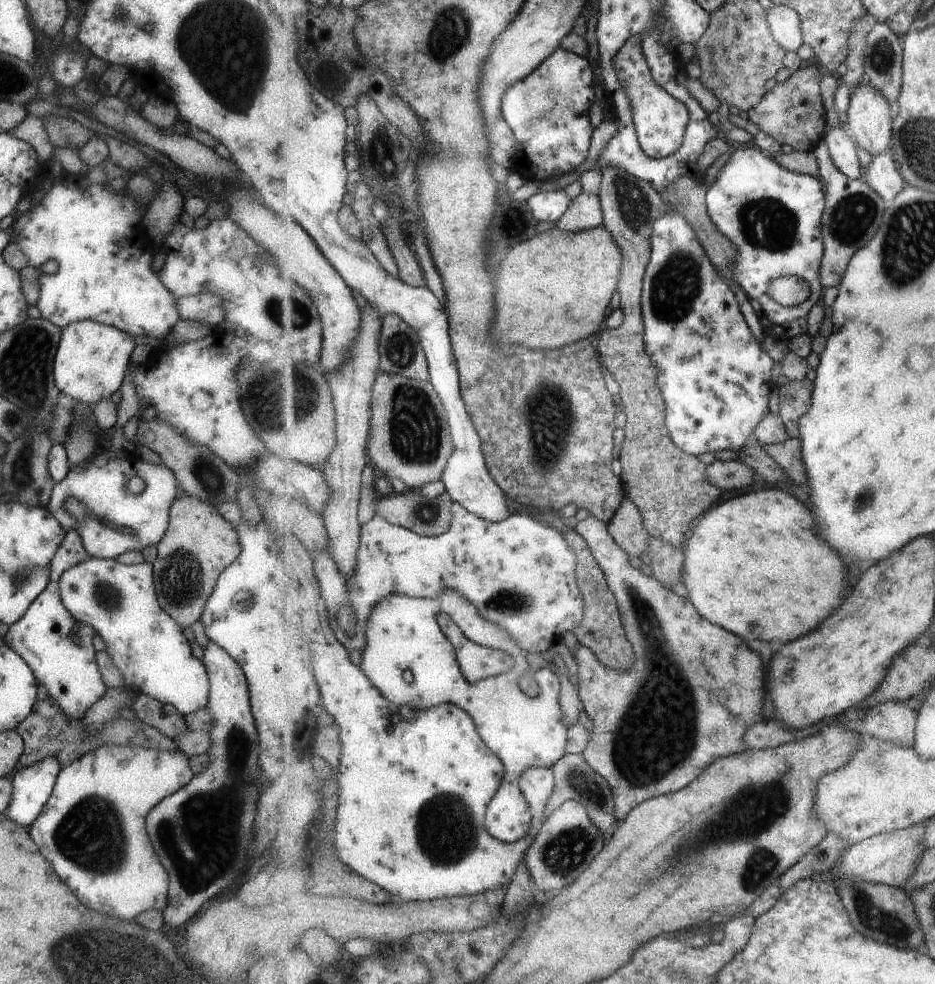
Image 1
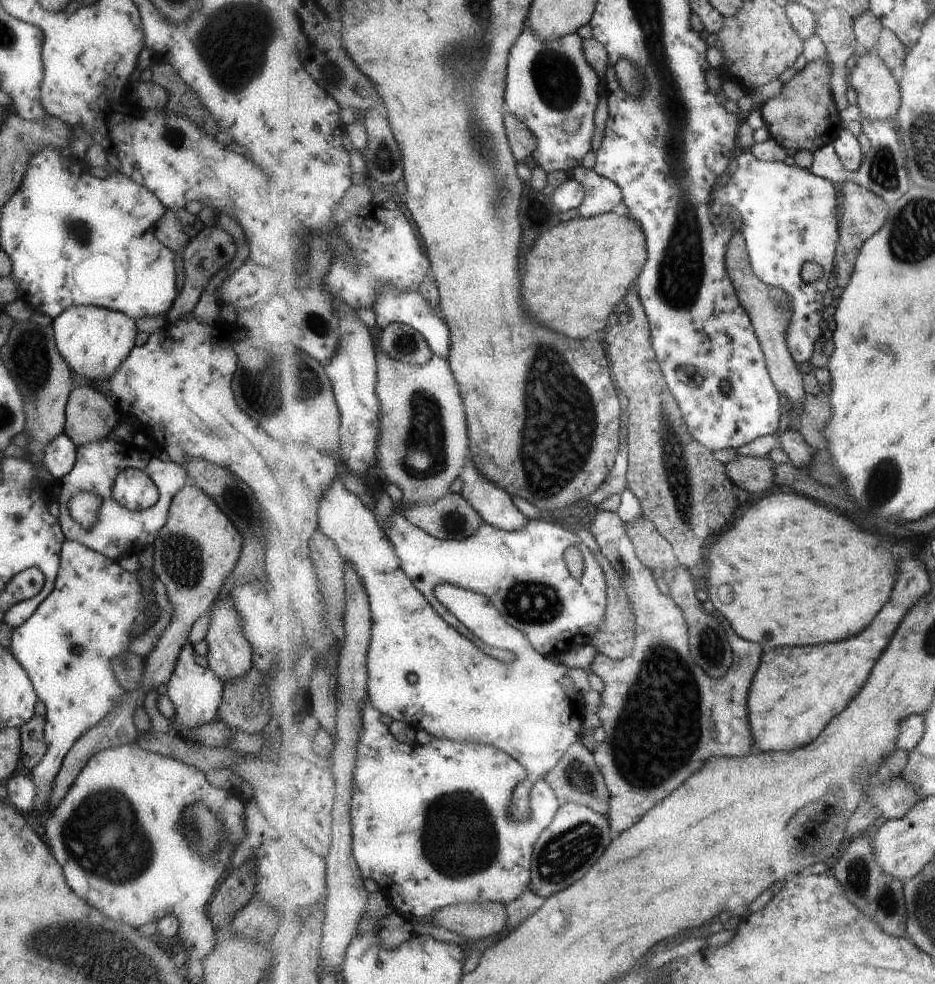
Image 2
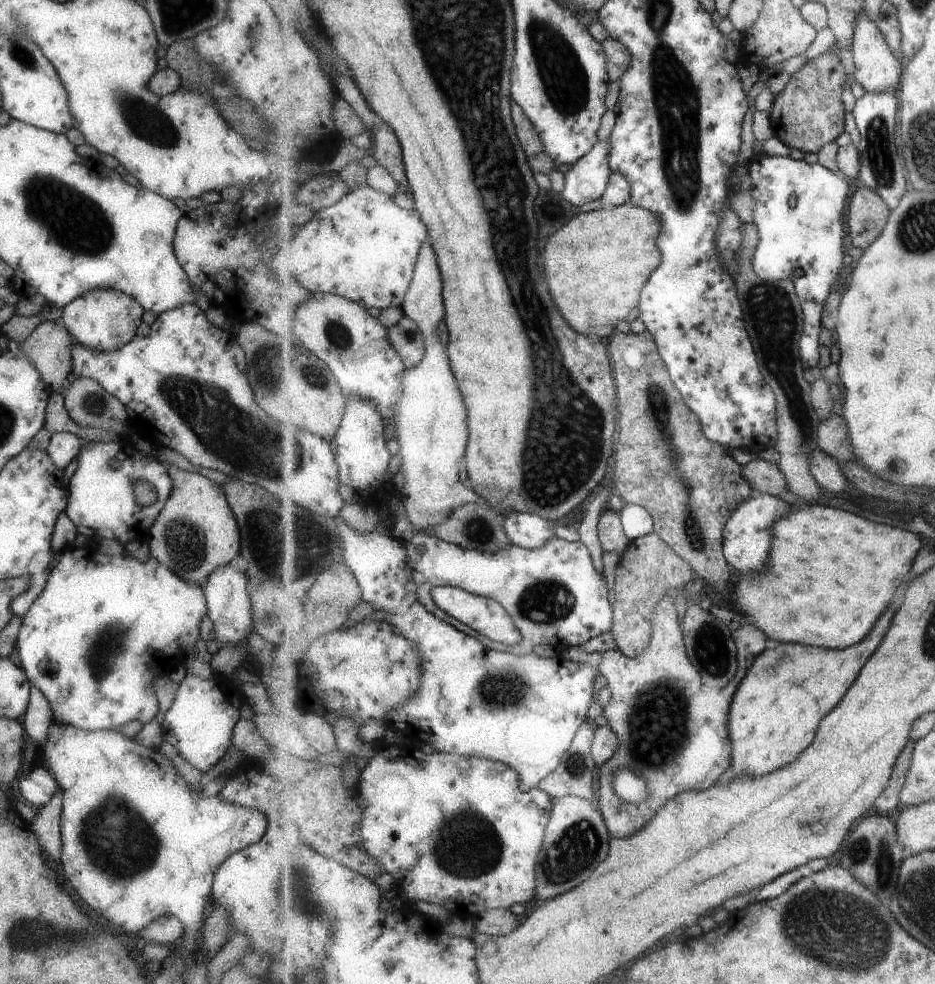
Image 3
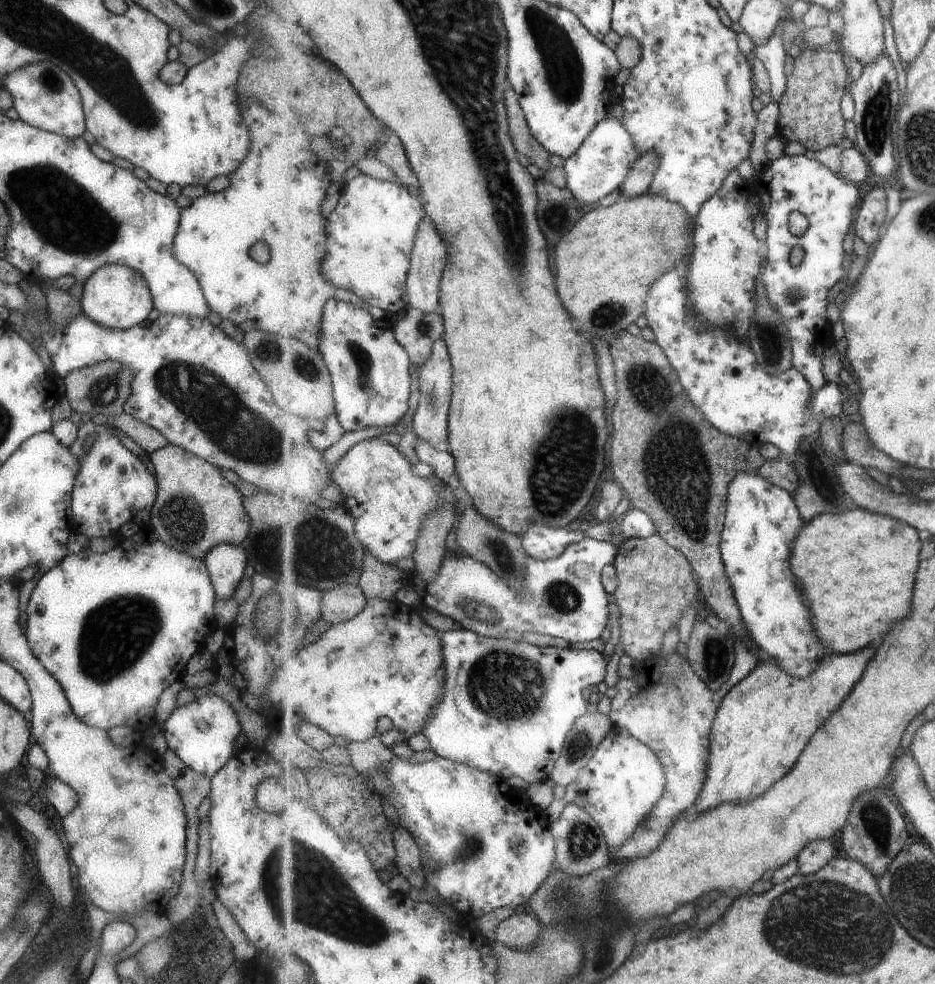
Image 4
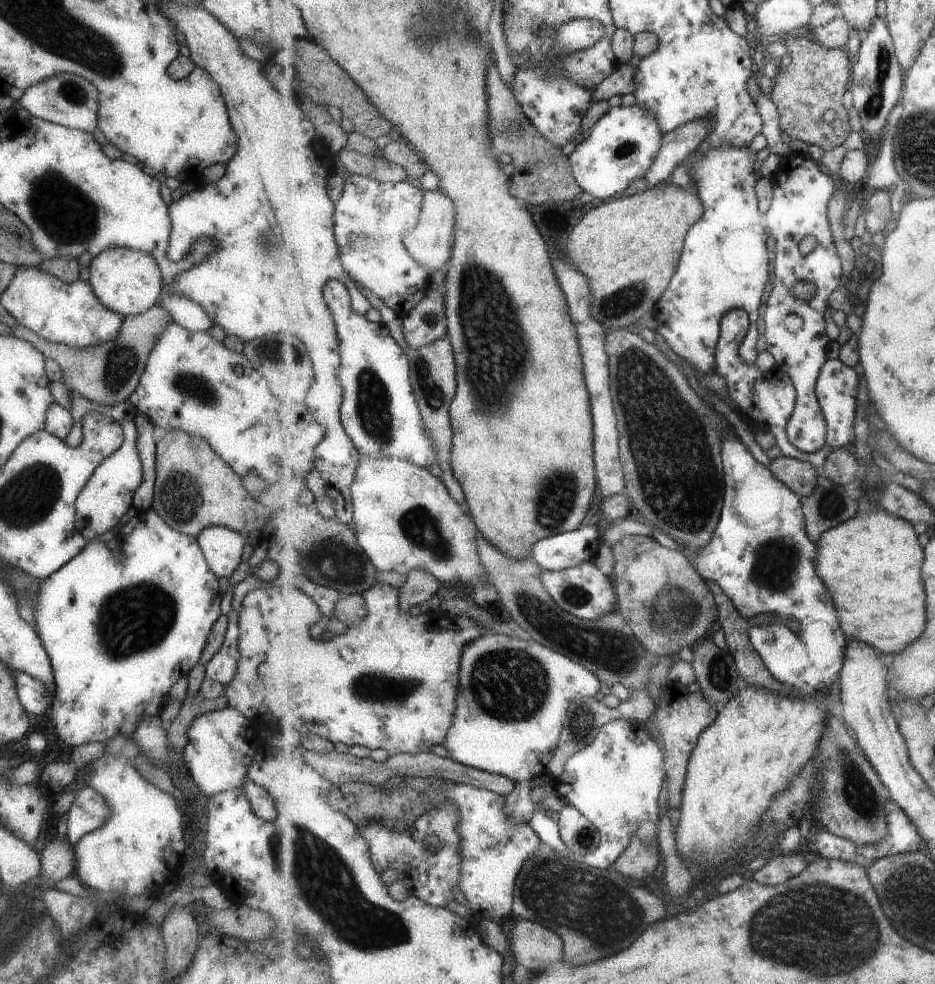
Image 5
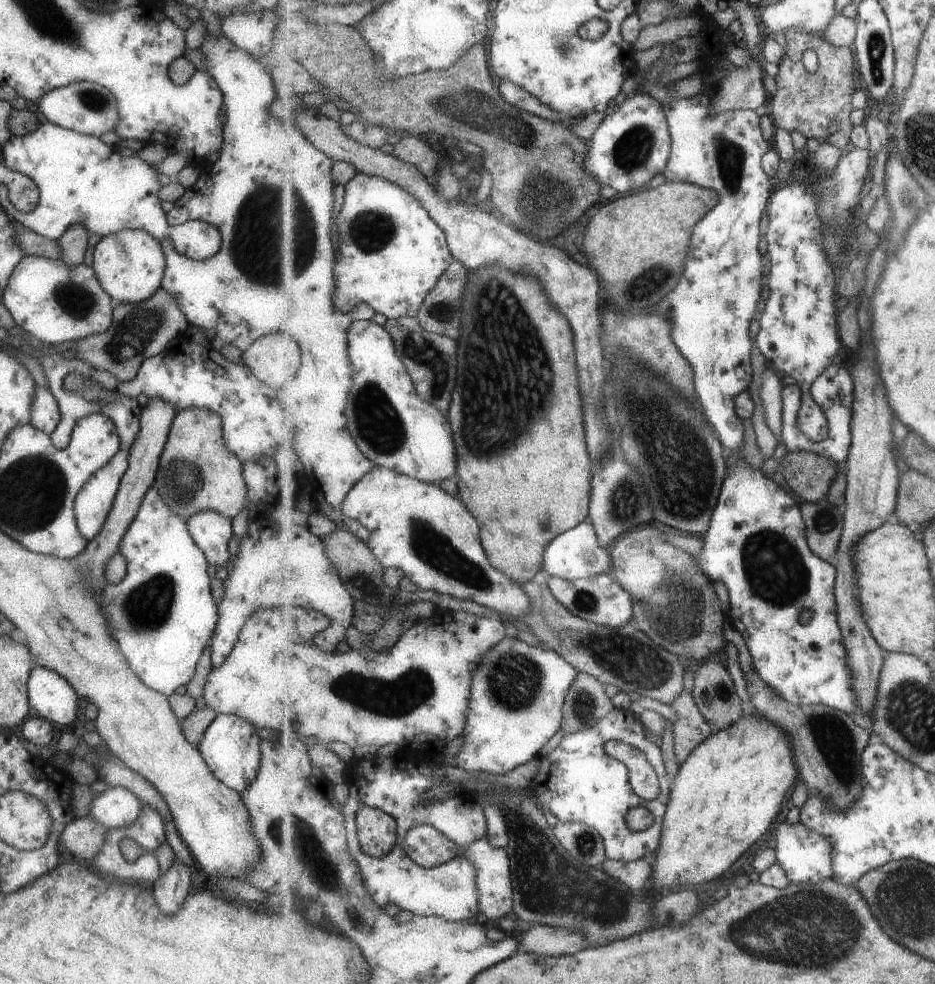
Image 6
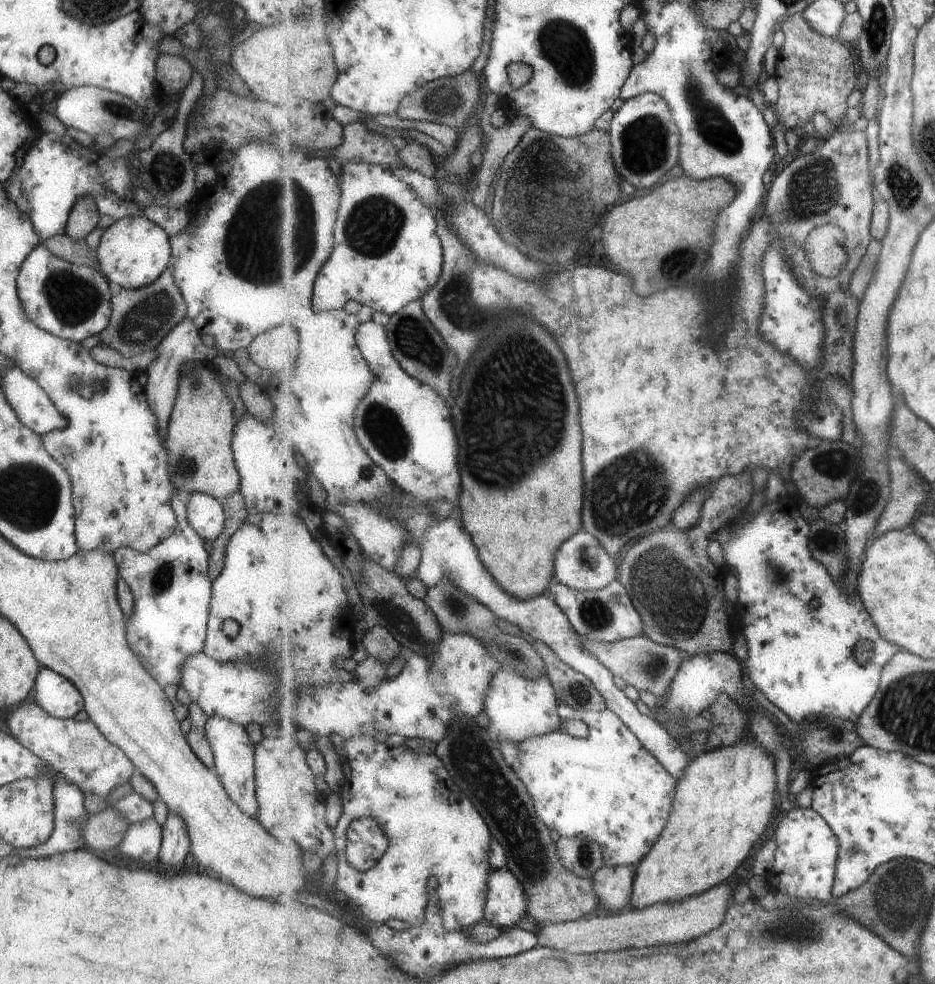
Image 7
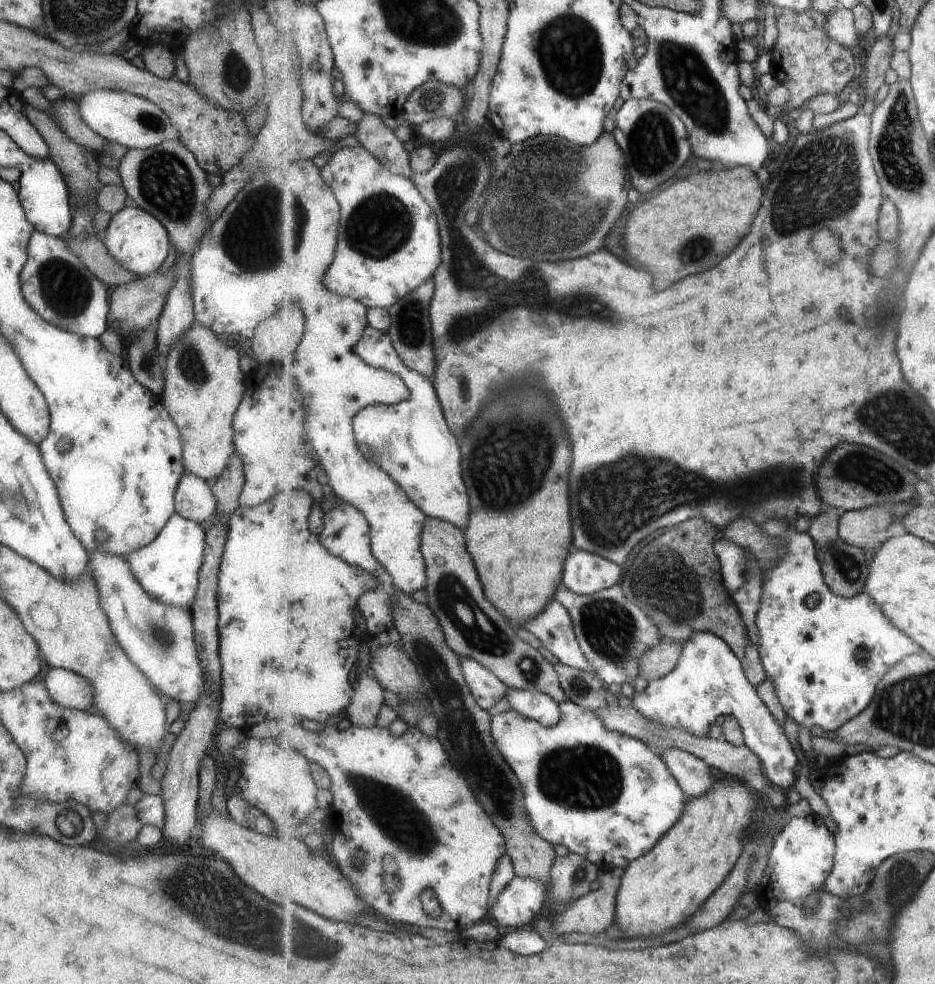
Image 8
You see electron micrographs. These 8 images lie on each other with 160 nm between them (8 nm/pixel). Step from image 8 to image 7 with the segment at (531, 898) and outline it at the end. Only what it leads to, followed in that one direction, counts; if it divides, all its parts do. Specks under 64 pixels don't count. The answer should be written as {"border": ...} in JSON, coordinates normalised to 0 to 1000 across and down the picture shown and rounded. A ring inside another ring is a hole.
{"border":[[[527,883],[523,889],[523,909],[519,935],[527,937],[539,945],[548,944],[557,933],[565,932],[566,910],[560,898],[542,883]]]}

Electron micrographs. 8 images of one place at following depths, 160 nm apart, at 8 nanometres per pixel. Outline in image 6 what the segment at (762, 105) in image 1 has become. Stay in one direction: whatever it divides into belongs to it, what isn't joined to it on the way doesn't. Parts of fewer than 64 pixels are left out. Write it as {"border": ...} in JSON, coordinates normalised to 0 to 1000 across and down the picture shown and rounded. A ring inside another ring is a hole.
{"border":[[[846,29],[839,34],[843,50],[841,51],[840,59],[832,66],[832,76],[830,77],[831,93],[827,96],[822,103],[821,116],[825,118],[828,129],[831,131],[840,132],[841,134],[855,134],[862,141],[873,141],[878,147],[882,144],[895,148],[895,150],[907,152],[909,147],[908,140],[912,135],[913,128],[909,120],[910,100],[912,100],[912,65],[914,65],[914,53],[910,53],[908,48],[895,48],[878,35],[863,34],[862,32]],[[863,51],[872,52],[875,59],[875,70],[872,74],[863,73],[863,69],[859,67],[859,53]],[[891,124],[896,125],[897,132],[893,136],[887,136],[887,128]]]}

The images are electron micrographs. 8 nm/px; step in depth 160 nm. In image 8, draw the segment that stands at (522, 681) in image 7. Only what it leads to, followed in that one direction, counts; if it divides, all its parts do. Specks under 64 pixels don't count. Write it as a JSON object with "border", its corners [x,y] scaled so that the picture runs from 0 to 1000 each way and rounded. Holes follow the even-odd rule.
{"border":[[[542,698],[543,704],[540,709],[543,711],[547,721],[555,723],[564,730],[569,730],[583,738],[597,737],[601,724],[599,715],[594,713],[589,707],[576,702],[560,702]]]}

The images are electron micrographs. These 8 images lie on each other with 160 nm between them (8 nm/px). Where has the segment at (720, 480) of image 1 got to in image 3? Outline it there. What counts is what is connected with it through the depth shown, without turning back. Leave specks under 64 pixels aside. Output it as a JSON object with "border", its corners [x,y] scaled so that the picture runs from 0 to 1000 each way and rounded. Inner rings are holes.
{"border":[[[811,465],[794,475],[796,486],[804,498],[827,504],[833,504],[843,498],[842,486],[831,472]]]}

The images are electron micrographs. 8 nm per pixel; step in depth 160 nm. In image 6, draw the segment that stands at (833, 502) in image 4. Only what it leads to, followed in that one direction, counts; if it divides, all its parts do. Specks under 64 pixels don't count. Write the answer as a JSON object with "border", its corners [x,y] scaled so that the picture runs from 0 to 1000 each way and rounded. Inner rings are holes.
{"border":[[[886,504],[872,510],[856,513],[862,534],[865,555],[876,567],[889,571],[897,559],[902,537],[904,537],[905,513],[889,512]]]}

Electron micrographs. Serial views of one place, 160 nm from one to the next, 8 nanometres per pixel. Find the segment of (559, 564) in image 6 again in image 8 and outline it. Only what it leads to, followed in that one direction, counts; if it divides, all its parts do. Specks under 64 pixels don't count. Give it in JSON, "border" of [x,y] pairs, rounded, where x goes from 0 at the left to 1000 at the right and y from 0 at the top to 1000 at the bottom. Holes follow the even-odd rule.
{"border":[[[615,561],[603,573],[603,591],[609,600],[633,605],[663,593],[668,579],[659,571],[629,561]]]}

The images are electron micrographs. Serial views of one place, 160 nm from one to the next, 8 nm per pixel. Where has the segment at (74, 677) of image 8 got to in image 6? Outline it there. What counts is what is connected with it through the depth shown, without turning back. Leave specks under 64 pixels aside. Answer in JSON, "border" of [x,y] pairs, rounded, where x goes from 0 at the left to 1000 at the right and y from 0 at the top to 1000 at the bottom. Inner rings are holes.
{"border":[[[35,677],[27,701],[31,718],[37,722],[44,731],[71,739],[81,732],[83,708],[61,683]]]}

